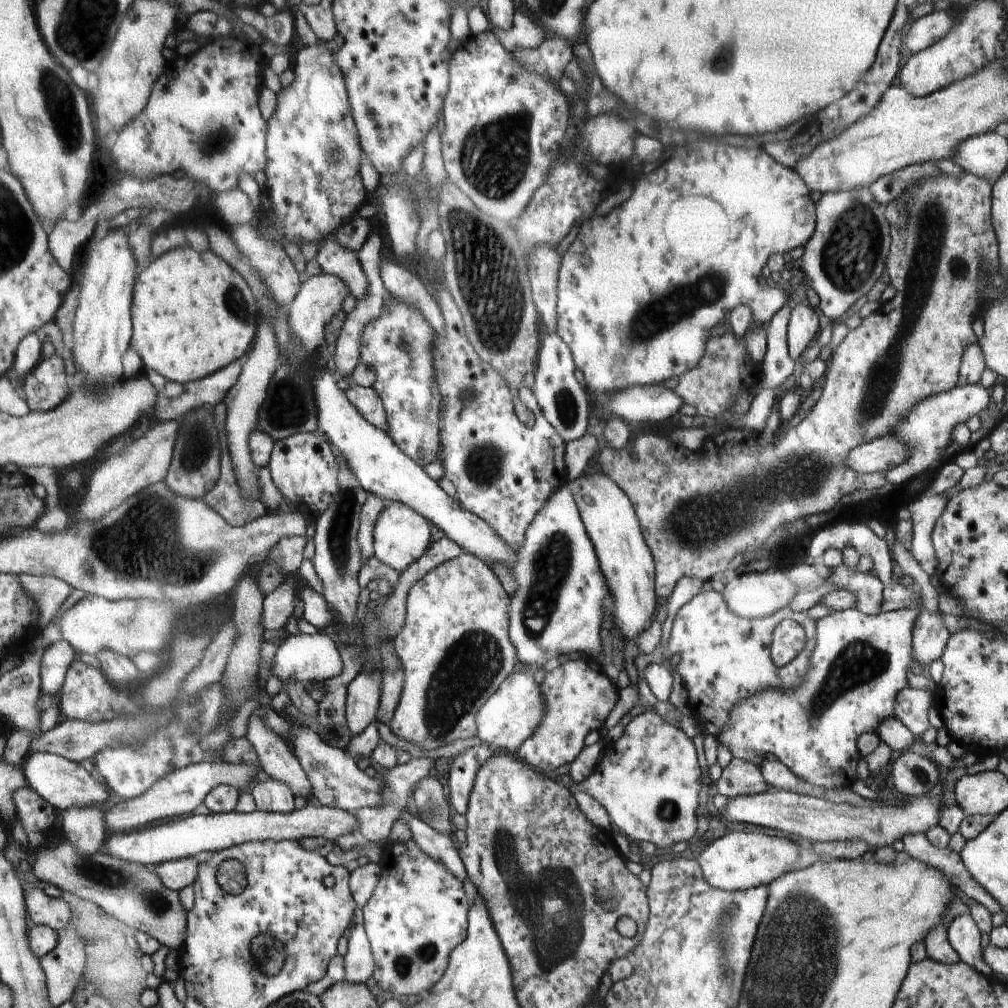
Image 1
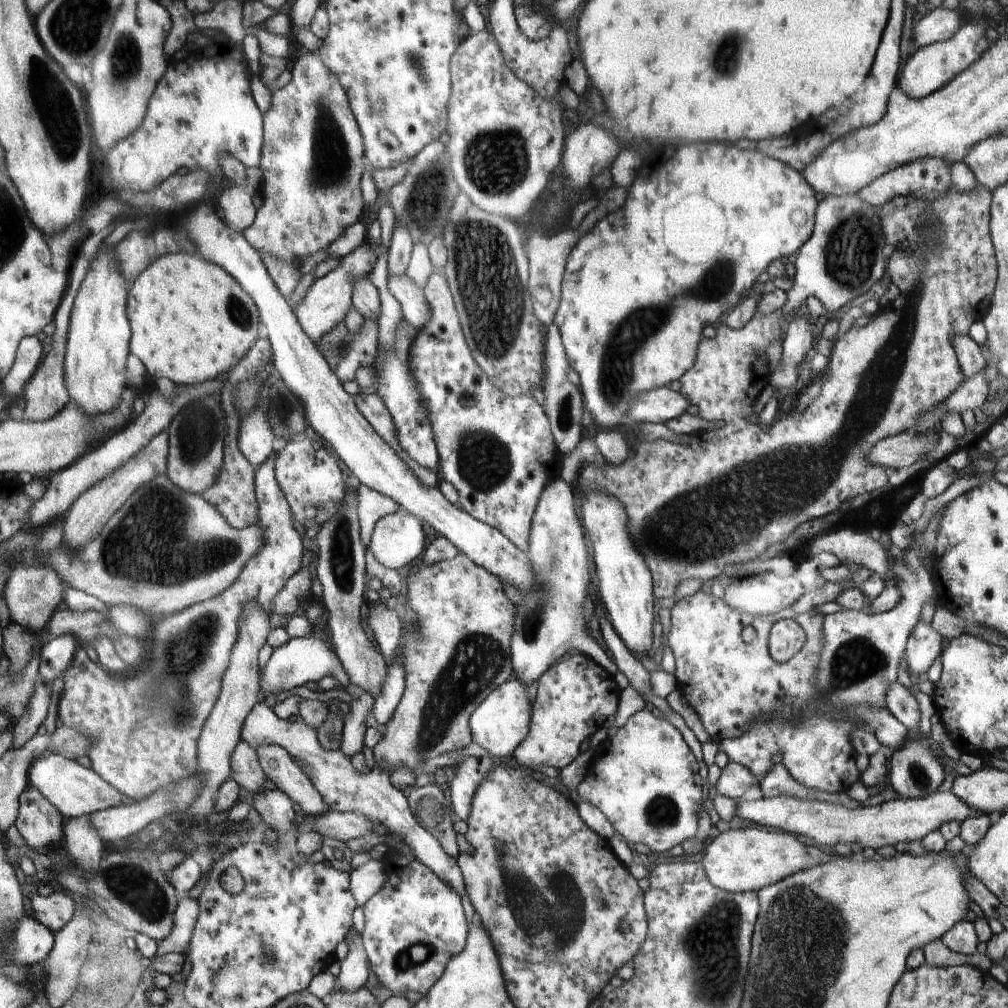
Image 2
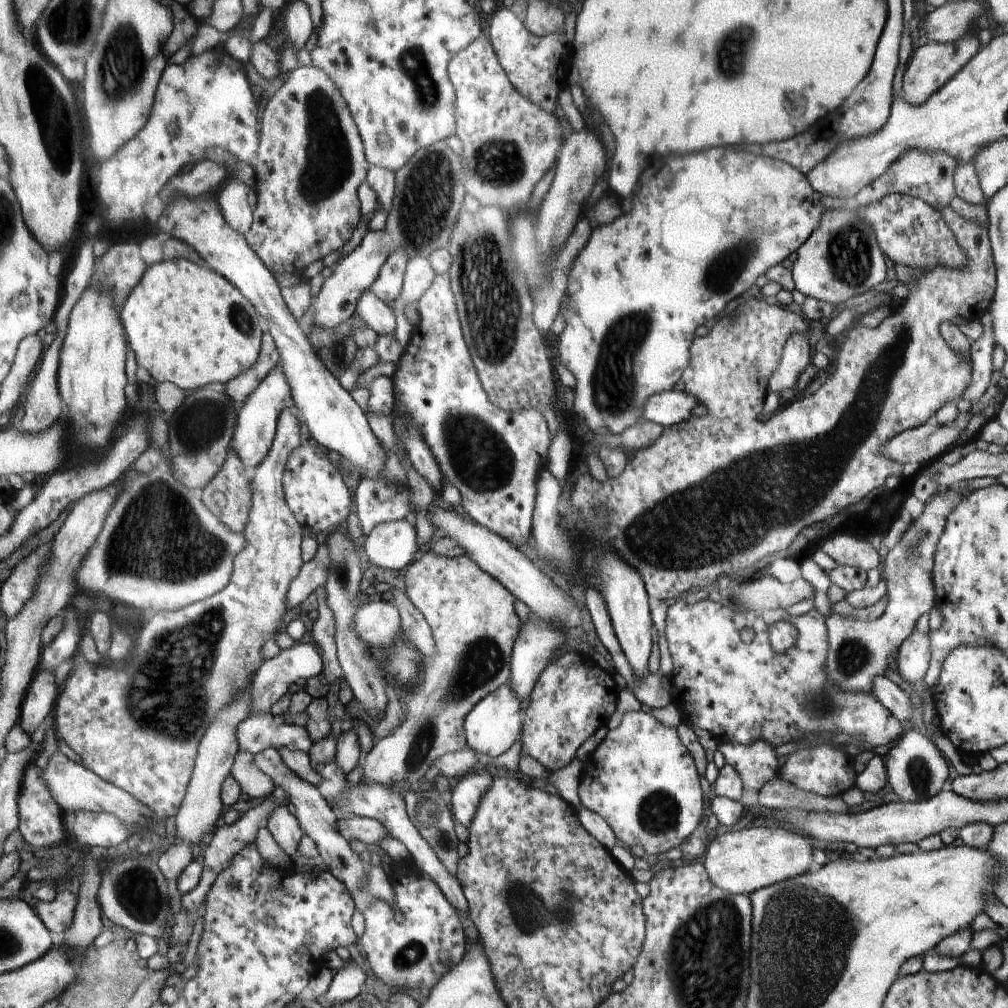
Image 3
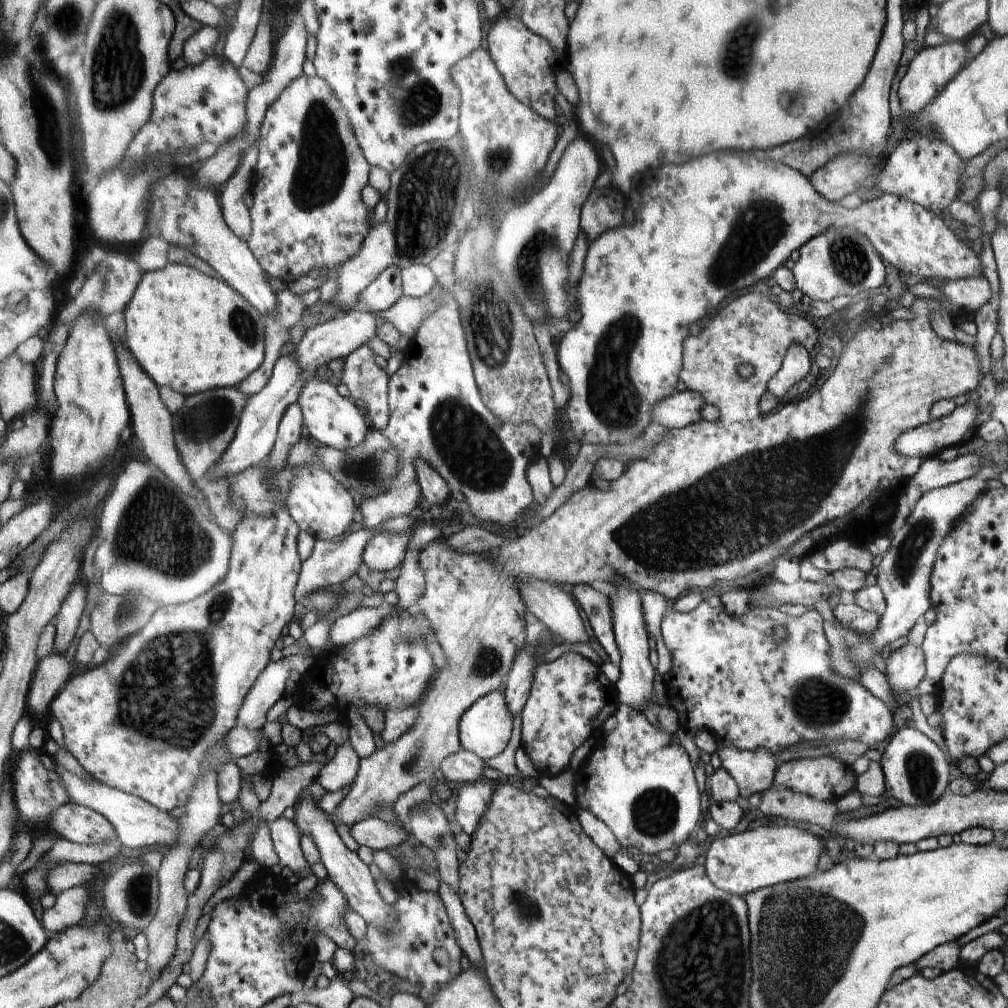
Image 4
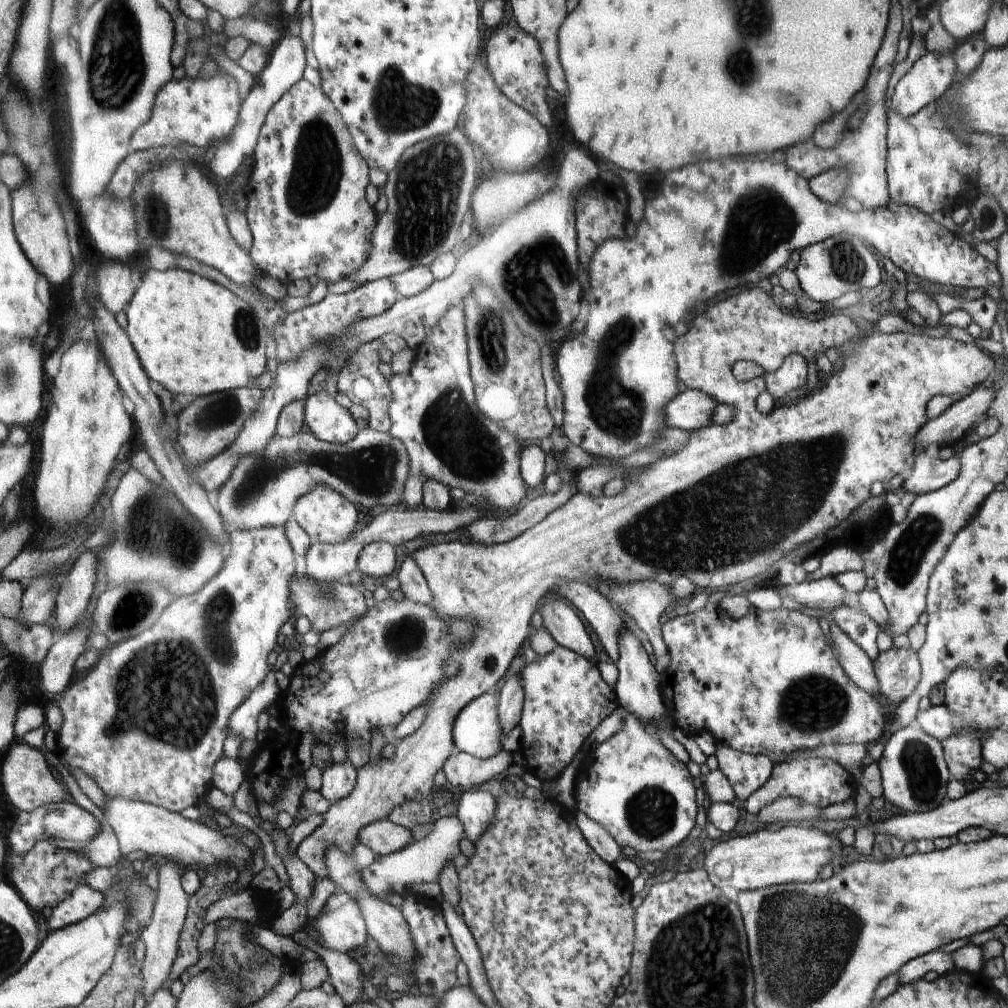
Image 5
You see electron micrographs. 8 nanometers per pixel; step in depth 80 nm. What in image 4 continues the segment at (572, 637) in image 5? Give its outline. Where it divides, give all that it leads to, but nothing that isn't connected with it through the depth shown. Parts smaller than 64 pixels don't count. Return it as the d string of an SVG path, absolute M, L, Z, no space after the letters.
M542 581L525 583L521 589L532 614L562 638L563 642L589 644L580 612L570 592L557 585Z

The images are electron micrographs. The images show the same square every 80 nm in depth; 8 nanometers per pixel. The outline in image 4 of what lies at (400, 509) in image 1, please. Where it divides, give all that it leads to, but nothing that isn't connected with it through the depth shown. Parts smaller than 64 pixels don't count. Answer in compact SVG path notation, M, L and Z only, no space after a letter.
M378 533L365 546L361 560L370 570L388 572L400 566L406 554L408 534Z

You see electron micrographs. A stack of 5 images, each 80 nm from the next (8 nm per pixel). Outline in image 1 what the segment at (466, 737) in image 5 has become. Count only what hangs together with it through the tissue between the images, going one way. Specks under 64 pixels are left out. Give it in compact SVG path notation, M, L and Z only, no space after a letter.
M518 666L511 677L499 687L500 694L480 710L480 734L482 743L488 744L495 752L517 755L520 746L537 733L547 717L547 696L543 686L536 683L531 671Z

